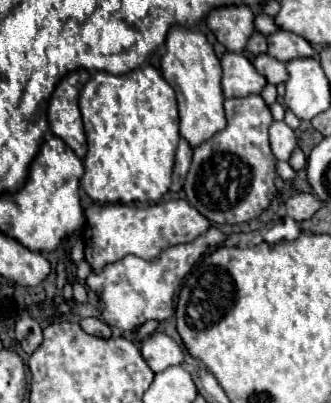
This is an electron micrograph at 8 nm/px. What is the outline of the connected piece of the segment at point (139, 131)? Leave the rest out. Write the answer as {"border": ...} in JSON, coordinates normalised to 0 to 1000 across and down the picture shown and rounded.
{"border":[[[429,164],[411,169],[387,184],[369,189],[338,189],[326,179],[284,179],[278,194],[266,199],[266,208],[254,213],[254,223],[242,228],[242,278],[248,278],[248,298],[254,298],[254,323],[260,323],[260,342],[266,342],[266,382],[254,392],[254,437],[242,447],[248,467],[260,471],[260,481],[284,496],[284,501],[477,501],[514,467],[514,437],[520,437],[520,412],[526,412],[526,372],[538,362],[544,333],[538,333],[538,268],[532,268],[532,233],[520,223],[520,213],[489,194],[489,184],[465,169],[465,164]]]}

